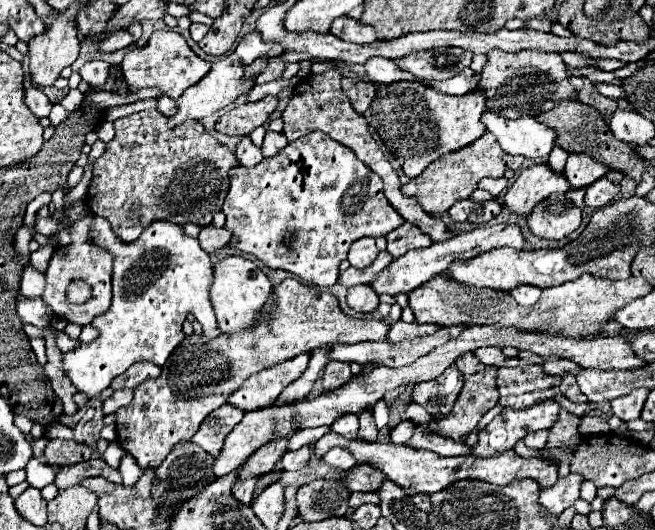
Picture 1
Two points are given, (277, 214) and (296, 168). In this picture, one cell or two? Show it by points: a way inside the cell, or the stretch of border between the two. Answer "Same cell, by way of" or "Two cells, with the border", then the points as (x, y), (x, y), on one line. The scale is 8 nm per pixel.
Same cell, by way of (278, 203)

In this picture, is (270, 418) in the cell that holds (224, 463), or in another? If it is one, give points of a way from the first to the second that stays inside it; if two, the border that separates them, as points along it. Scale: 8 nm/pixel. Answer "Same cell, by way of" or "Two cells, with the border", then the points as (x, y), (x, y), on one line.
Same cell, by way of (247, 436)

